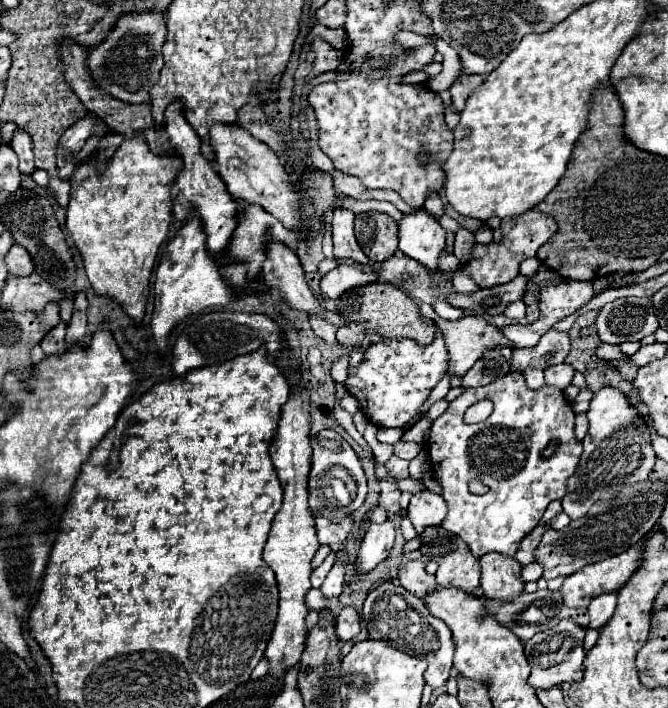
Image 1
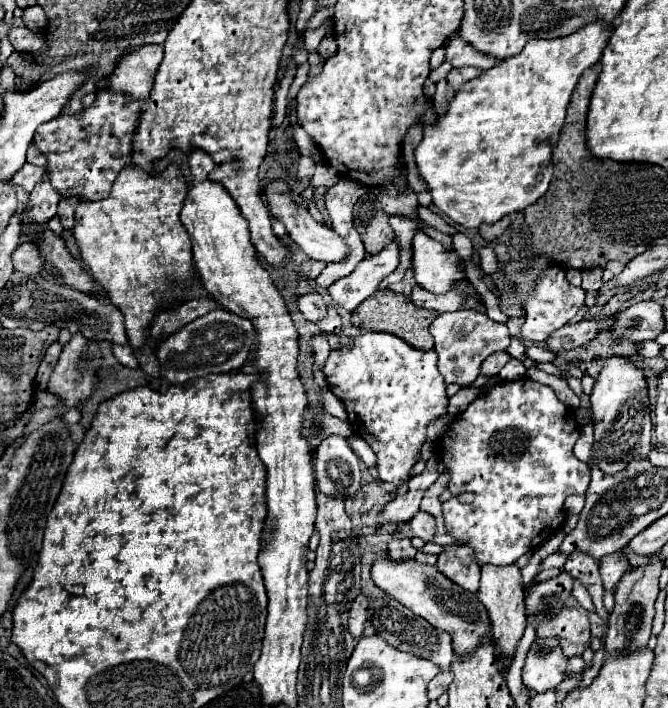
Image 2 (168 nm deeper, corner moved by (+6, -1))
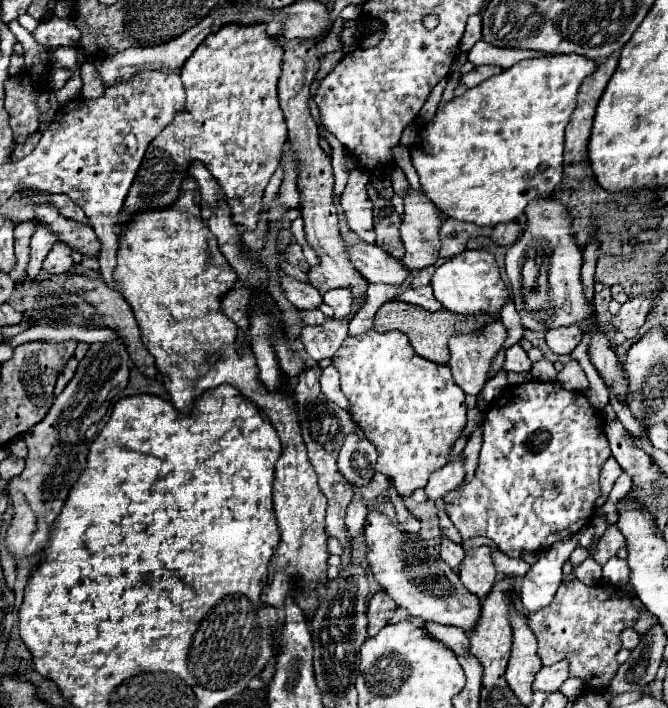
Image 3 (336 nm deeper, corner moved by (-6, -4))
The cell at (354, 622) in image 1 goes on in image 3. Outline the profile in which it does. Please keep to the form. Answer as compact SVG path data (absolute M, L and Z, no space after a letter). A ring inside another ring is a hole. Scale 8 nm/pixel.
M384 591L376 593L370 599L370 605L368 605L368 611L366 611L366 617L368 617L368 635L370 637L374 637L382 627L386 627L386 623L390 621L394 609L396 609L396 603Z

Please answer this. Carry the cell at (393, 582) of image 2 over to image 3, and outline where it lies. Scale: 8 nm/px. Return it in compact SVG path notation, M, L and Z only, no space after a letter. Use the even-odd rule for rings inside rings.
M374 511L366 517L366 543L372 573L396 605L408 609L414 617L440 625L454 625L464 633L470 633L478 625L482 613L480 599L462 585L458 573L440 559L438 551L430 547L428 541L400 531L386 515Z

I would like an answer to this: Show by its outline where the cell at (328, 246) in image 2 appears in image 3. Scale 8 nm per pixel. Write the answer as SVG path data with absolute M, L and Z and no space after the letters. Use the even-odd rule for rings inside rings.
M358 241L352 247L346 247L346 255L352 267L368 283L400 285L408 275L408 269L404 269L404 265L400 265L398 259L384 253L384 249L380 249L378 245Z

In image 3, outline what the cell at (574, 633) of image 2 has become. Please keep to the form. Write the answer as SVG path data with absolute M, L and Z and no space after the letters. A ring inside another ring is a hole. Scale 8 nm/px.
M564 581L556 591L554 601L542 609L542 613L530 613L530 625L538 639L538 653L544 665L556 661L570 661L570 675L584 681L584 689L604 689L610 685L612 673L616 673L618 663L614 655L620 649L620 631L632 627L642 611L638 599L628 599L614 585L584 585L582 581Z

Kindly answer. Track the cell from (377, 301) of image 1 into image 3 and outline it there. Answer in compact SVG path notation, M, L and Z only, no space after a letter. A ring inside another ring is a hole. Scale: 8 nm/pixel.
M388 301L384 303L376 317L374 317L374 329L380 331L380 333L386 333L386 331L392 331L392 329L398 329L402 331L404 335L408 335L414 351L428 359L428 361L434 361L434 363L448 363L448 337L456 331L468 331L468 329L474 329L476 325L480 325L480 319L484 315L476 315L476 317L466 317L466 315L456 315L452 311L446 311L446 309L440 309L436 313L430 313L426 309L420 309L416 305L410 305L410 303L404 303L404 301Z

